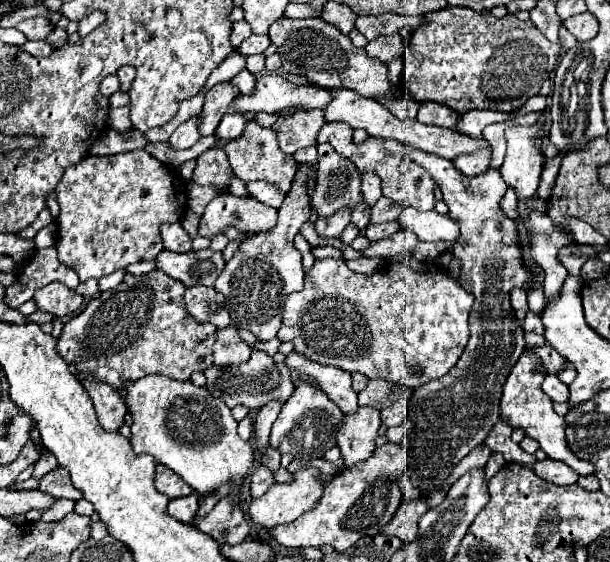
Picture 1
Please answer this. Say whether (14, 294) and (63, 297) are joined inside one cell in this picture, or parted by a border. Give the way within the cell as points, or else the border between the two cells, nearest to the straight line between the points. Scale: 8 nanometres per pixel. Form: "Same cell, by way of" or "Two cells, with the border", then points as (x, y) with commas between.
Two cells, with the border (33, 300), (35, 293), (39, 289), (52, 282), (64, 283), (69, 286), (69, 289), (75, 290)

